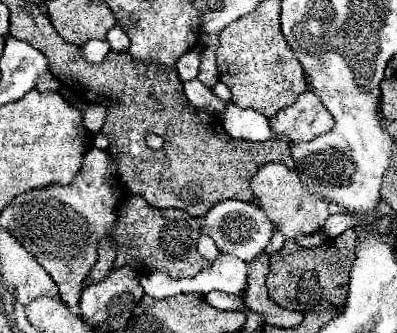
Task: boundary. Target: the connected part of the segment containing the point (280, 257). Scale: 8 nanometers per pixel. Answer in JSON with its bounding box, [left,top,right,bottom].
[267,240,353,312]

